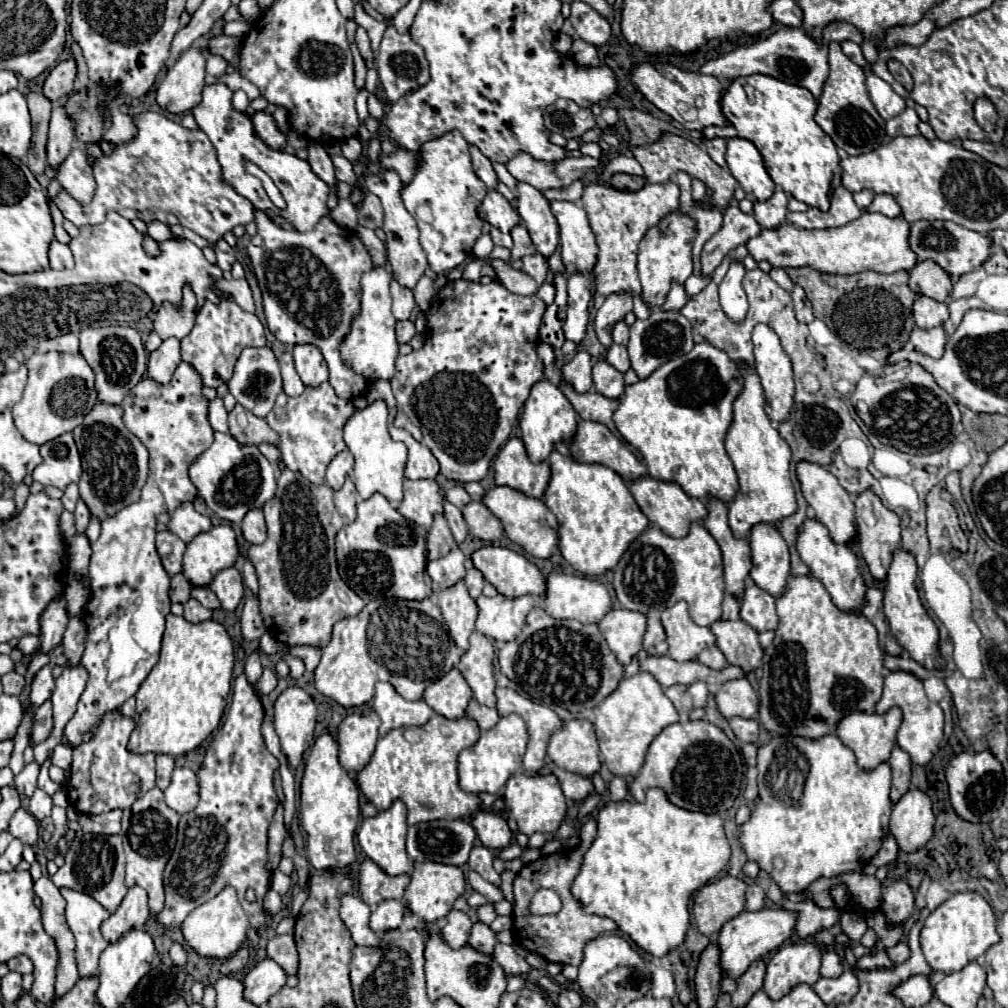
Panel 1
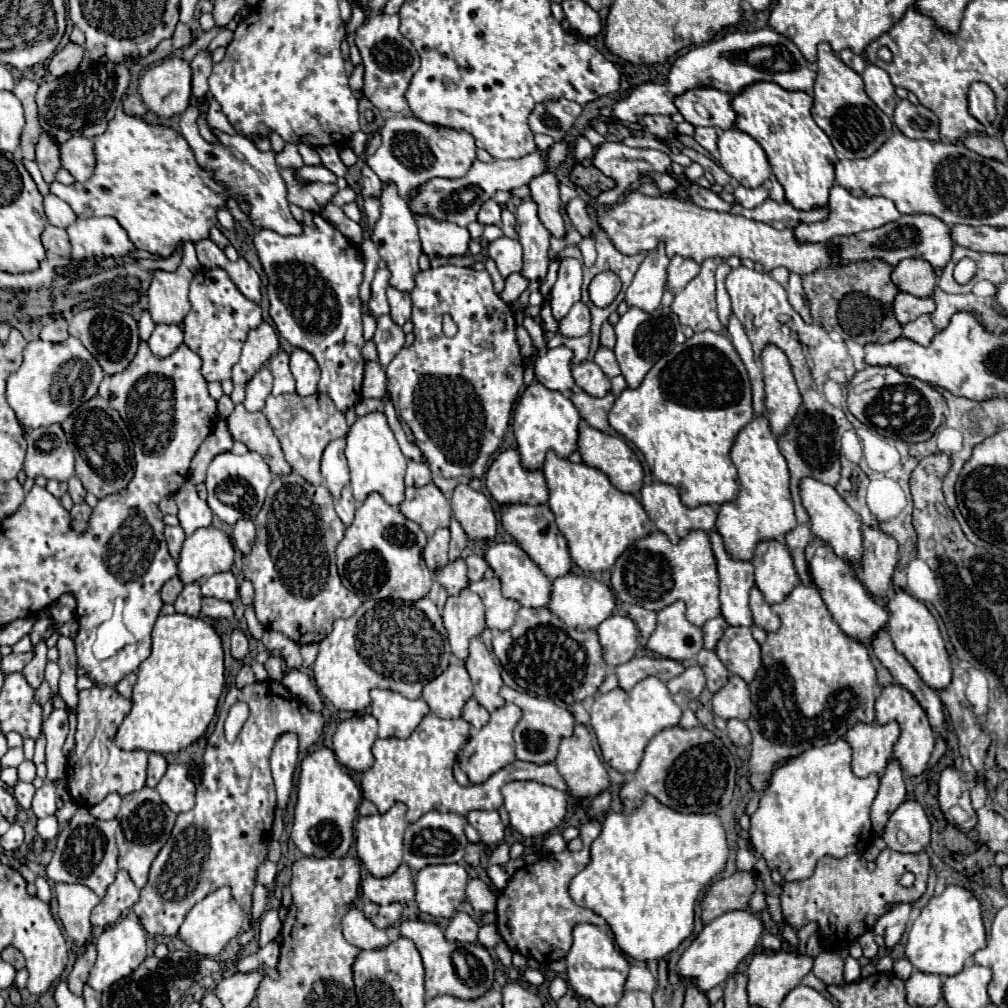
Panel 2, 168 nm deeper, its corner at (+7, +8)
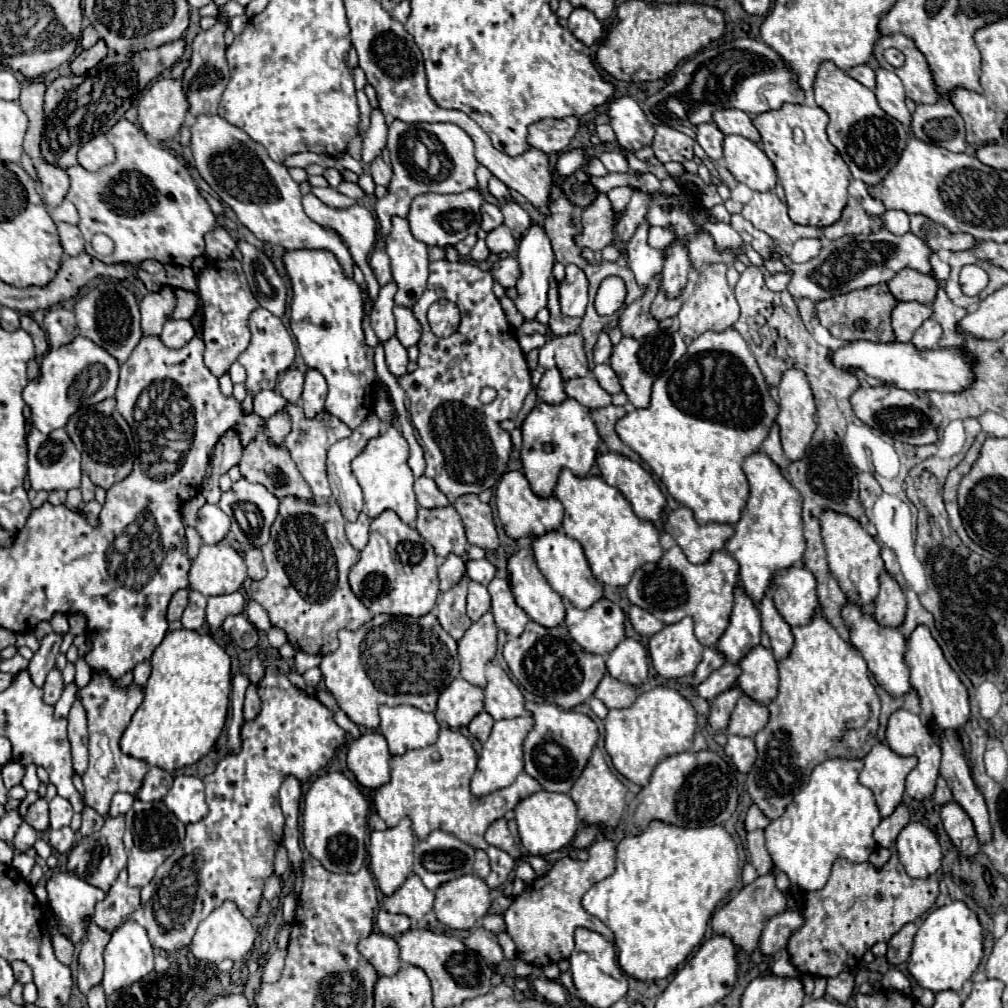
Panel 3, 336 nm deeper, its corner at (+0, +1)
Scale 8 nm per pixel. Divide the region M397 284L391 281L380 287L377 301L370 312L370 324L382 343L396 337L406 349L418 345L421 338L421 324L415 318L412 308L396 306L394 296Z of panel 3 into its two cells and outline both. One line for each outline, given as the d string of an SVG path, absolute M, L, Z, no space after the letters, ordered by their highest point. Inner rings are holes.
M391 281L380 287L377 301L370 312L370 324L382 343L387 342L396 334L396 321L394 317L394 296L397 284Z
M395 306L394 317L396 321L396 334L394 337L399 340L399 343L406 349L410 346L415 346L415 344L418 345L422 328L415 318L412 308Z

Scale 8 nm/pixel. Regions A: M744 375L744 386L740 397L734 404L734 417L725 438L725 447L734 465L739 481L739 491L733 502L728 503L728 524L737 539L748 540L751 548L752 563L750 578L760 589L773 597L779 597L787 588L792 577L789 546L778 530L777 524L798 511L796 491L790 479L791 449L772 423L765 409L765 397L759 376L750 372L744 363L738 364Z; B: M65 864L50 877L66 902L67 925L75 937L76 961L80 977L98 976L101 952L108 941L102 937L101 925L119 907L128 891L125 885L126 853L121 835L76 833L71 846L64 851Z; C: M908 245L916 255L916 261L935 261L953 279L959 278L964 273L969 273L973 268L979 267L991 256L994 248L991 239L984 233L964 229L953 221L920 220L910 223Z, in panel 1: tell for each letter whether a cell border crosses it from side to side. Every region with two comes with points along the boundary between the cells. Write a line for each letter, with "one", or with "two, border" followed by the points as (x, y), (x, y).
A: two, border (776, 525), (758, 523), (750, 531), (748, 539)
B: two, border (60, 889), (66, 887), (85, 892), (111, 914)
C: one

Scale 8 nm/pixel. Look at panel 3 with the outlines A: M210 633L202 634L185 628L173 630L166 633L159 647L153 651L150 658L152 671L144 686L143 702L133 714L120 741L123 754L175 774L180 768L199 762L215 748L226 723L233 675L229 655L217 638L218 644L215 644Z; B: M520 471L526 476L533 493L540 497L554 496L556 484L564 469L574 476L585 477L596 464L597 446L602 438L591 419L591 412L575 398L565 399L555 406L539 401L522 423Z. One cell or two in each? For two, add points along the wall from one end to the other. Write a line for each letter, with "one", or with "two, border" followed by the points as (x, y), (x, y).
A: one
B: one

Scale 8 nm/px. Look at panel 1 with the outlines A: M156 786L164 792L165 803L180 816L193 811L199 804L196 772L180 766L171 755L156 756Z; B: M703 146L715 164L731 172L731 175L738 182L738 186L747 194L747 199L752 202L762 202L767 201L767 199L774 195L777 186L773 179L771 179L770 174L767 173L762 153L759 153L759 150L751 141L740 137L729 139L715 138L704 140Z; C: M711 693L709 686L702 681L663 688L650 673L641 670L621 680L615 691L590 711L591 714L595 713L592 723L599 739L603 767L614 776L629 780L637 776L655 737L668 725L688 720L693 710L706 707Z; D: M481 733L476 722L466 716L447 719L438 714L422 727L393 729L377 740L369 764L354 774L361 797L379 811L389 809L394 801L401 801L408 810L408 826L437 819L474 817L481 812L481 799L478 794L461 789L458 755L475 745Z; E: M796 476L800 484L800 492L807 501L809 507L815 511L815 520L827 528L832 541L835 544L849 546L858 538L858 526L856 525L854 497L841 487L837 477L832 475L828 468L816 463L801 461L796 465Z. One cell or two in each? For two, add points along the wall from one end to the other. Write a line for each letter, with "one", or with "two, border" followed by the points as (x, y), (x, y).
A: two, border (177, 763), (173, 768), (169, 784), (164, 789), (164, 792)
B: two, border (727, 139), (724, 152), (727, 168)
C: two, border (664, 688), (664, 695), (682, 719)
D: one
E: one

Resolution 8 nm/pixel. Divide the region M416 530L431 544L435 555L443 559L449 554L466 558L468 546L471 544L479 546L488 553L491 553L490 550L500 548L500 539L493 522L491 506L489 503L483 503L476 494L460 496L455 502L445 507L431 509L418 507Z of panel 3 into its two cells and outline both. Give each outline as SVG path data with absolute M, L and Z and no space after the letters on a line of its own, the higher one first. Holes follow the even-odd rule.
M467 494L451 504L462 518L468 545L479 546L488 553L499 550L500 539L489 503L483 503L476 494Z
M452 504L431 509L418 507L416 530L431 544L439 558L444 559L449 554L467 557L469 545L465 527Z

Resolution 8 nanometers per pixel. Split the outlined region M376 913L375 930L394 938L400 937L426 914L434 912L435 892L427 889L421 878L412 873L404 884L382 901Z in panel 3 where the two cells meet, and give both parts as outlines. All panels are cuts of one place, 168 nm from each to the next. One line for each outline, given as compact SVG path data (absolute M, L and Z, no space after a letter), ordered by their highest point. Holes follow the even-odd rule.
M412 873L404 884L382 901L382 906L391 914L403 914L419 925L426 914L434 912L435 892L427 889L421 878Z
M380 907L376 913L375 930L394 938L400 937L407 930L412 929L414 924L410 918L403 914L391 914L385 908Z

